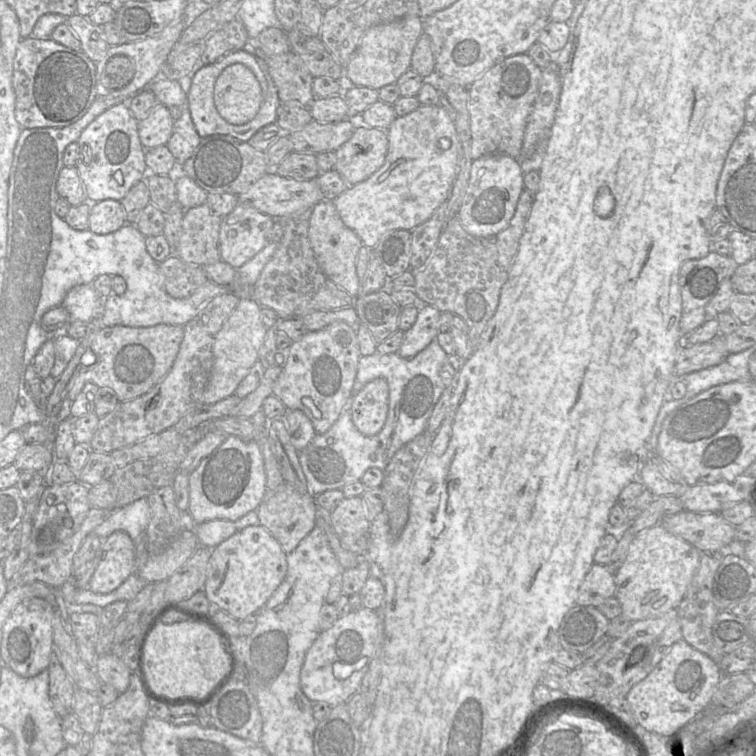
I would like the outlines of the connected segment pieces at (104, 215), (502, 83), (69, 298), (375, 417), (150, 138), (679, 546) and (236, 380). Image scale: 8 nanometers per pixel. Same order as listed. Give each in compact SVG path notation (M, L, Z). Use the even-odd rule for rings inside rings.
M103 200L92 203L89 214L89 230L106 235L127 224L123 206L118 200Z
M528 53L503 59L469 86L468 110L471 127L471 158L508 155L520 158L526 126L536 101L542 68Z
M83 284L70 289L61 306L67 310L70 322L89 323L102 316L104 299L91 284Z
M384 378L368 382L350 401L355 427L365 436L375 436L384 427L389 410L389 386Z
M158 103L148 116L138 122L138 135L145 149L164 146L172 134L174 120L168 108Z
M661 523L637 532L625 561L615 572L615 597L621 604L621 615L635 622L662 616L671 609L677 609L699 567L701 554L695 546L669 532Z
M239 298L238 305L217 333L212 348L212 372L203 394L204 405L211 405L232 396L258 361L258 353L267 333L267 328L261 320L260 308L261 306L251 298Z

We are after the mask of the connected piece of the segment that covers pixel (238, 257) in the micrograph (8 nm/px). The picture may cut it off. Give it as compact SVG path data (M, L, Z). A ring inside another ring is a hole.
M238 204L231 213L224 216L219 229L219 251L221 261L238 269L268 243L268 232L272 229L275 219L259 212L249 204Z

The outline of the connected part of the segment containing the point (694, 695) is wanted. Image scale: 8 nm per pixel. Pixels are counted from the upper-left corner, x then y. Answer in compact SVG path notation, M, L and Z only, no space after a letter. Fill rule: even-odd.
M680 639L654 669L630 689L626 698L645 730L672 737L711 705L722 674L712 658Z

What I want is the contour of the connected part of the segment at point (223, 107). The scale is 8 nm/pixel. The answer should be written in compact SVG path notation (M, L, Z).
M243 64L230 65L221 72L213 97L218 114L232 125L244 125L253 120L262 104L260 84Z

